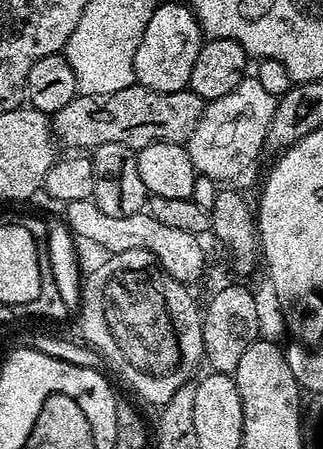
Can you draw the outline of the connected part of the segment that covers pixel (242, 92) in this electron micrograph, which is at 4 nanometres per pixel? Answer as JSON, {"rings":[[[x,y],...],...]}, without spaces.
{"rings":[[[248,75],[238,83],[238,87],[234,91],[207,102],[204,106],[204,116],[194,127],[193,133],[186,142],[188,154],[194,163],[197,174],[209,177],[211,181],[217,183],[232,183],[235,182],[232,181],[235,177],[242,176],[259,159],[260,153],[265,152],[266,131],[270,127],[270,119],[274,119],[277,100],[277,97],[270,95],[270,91],[266,91],[262,87],[262,83],[258,83],[255,75]]]}

